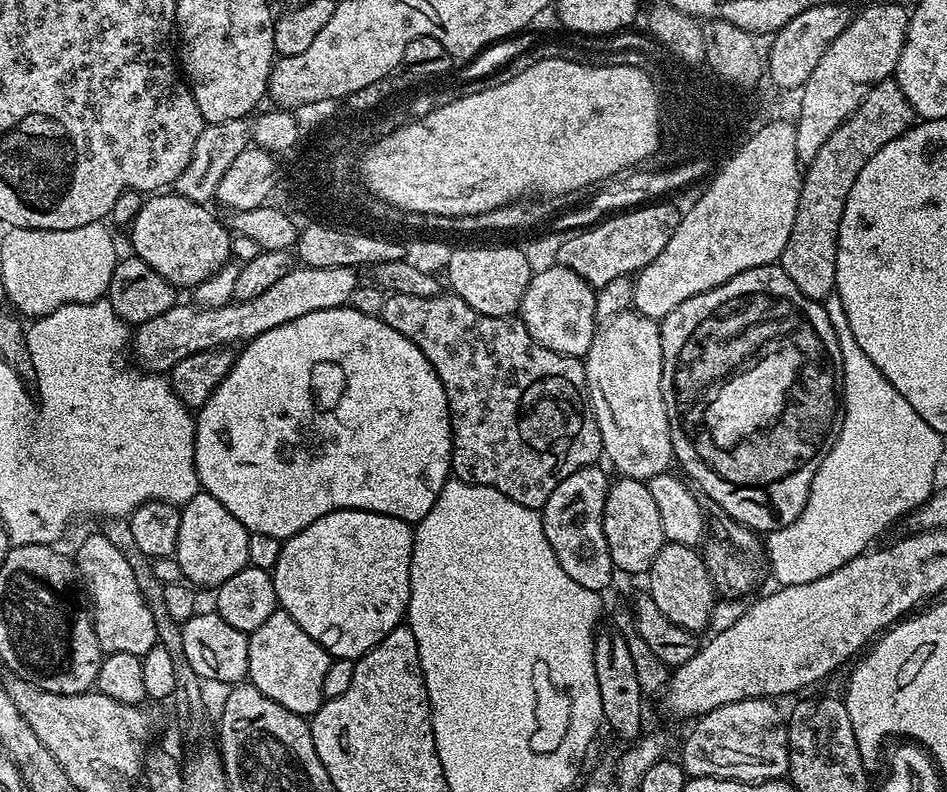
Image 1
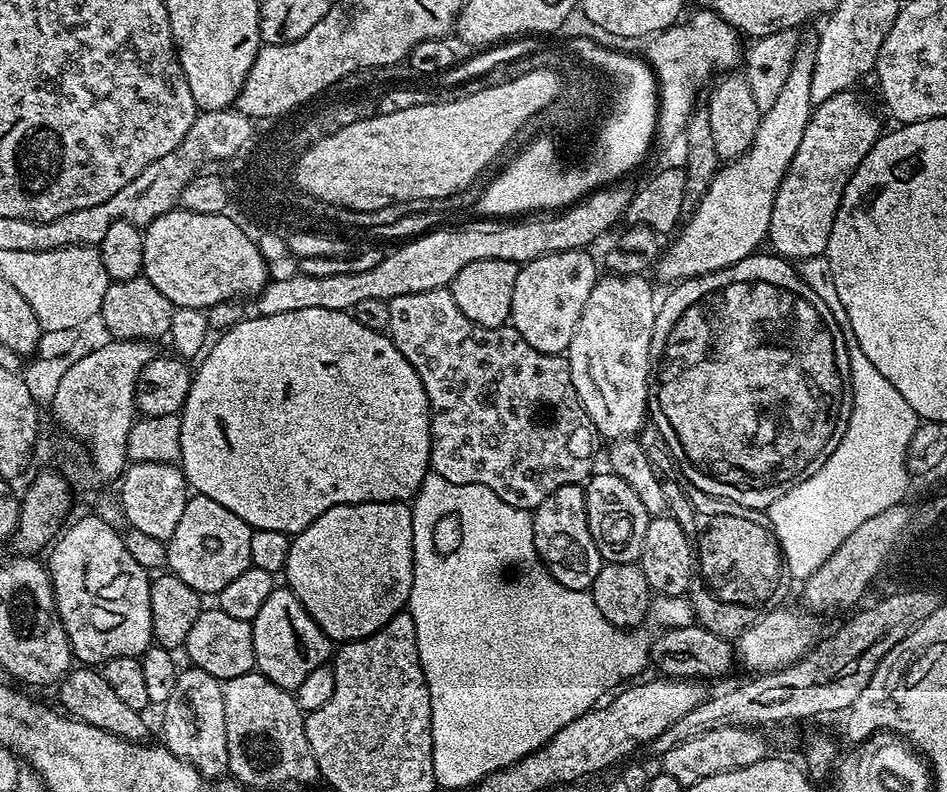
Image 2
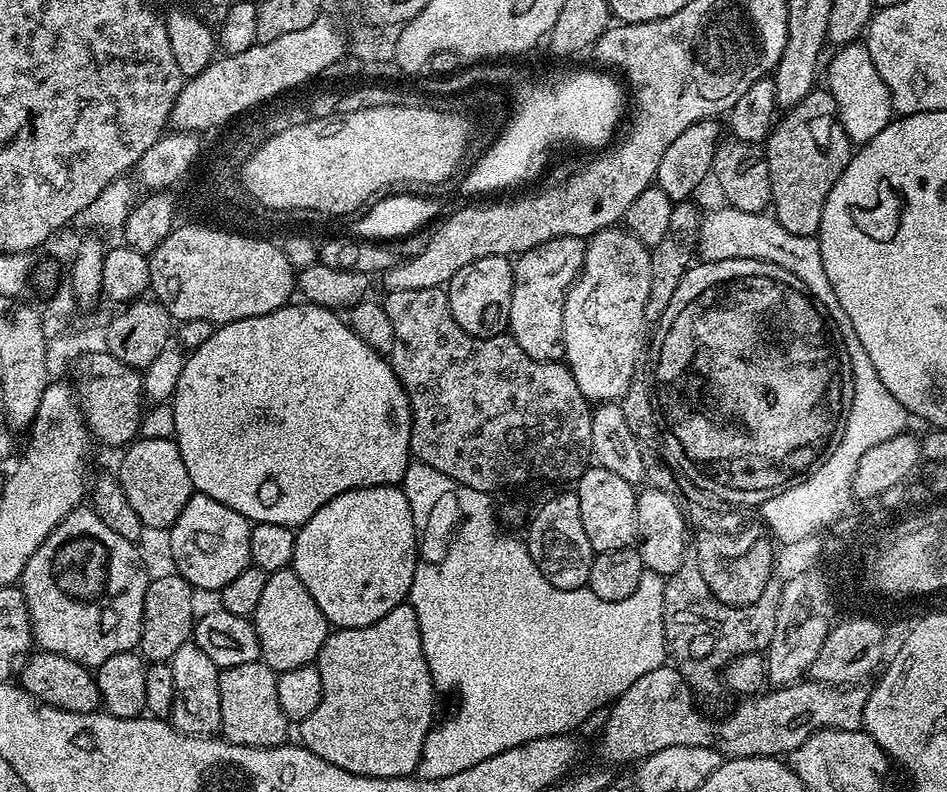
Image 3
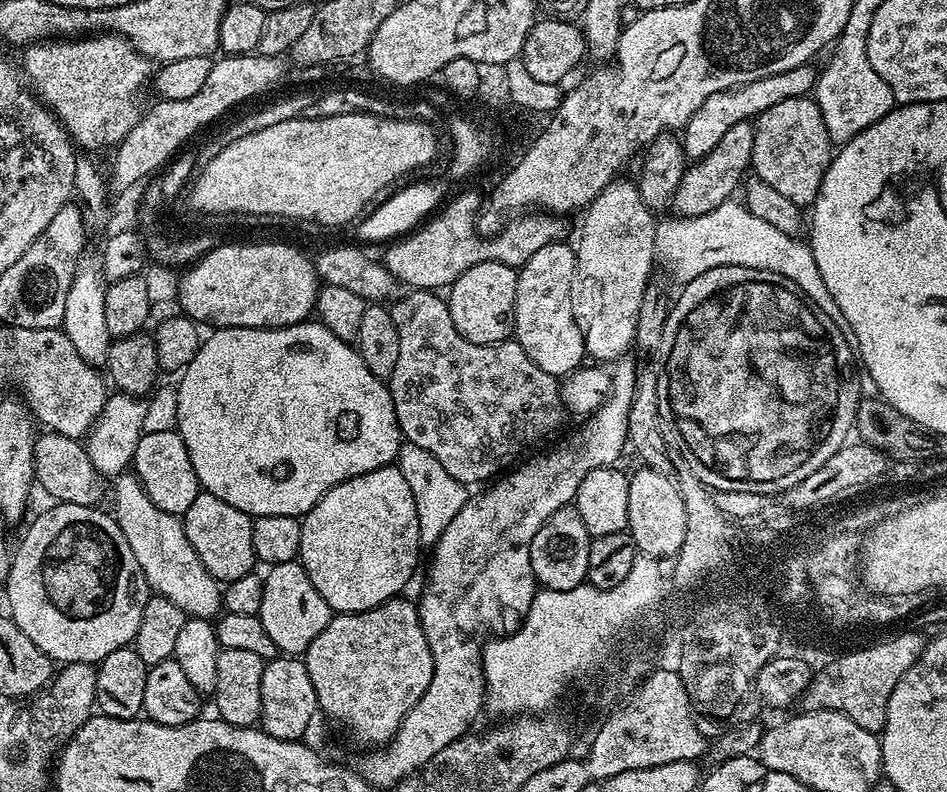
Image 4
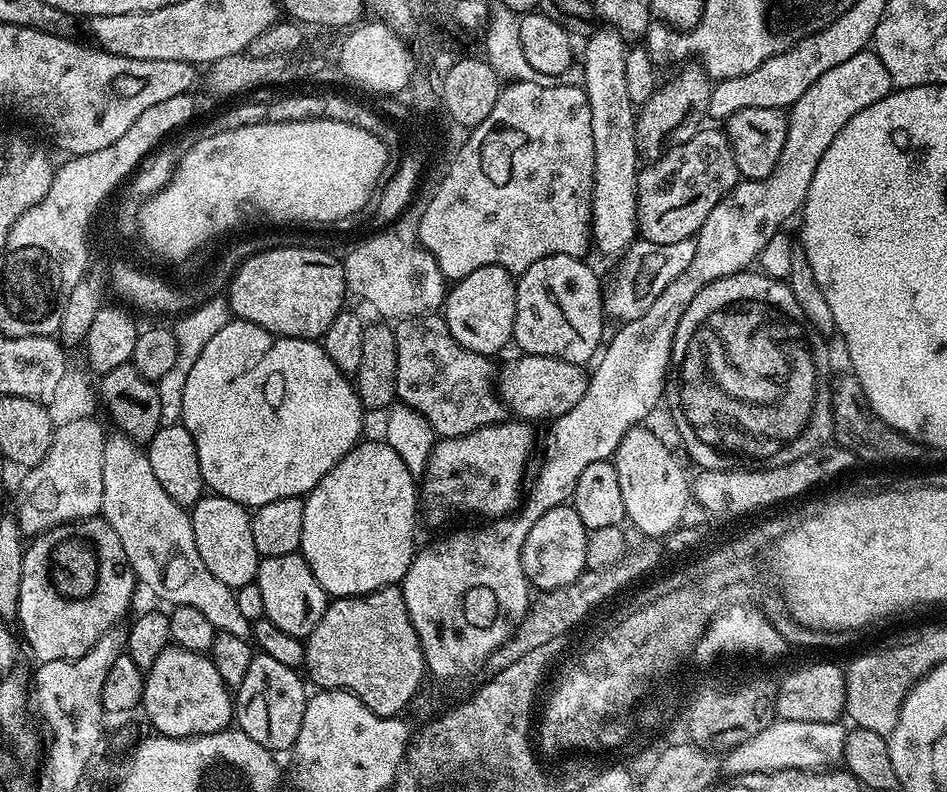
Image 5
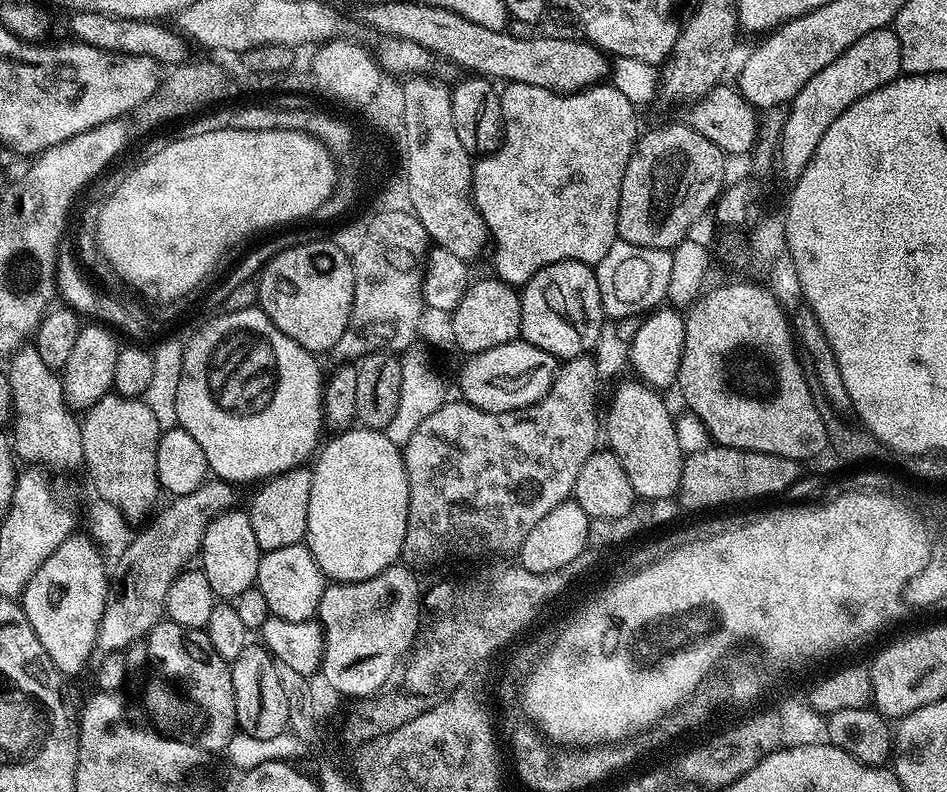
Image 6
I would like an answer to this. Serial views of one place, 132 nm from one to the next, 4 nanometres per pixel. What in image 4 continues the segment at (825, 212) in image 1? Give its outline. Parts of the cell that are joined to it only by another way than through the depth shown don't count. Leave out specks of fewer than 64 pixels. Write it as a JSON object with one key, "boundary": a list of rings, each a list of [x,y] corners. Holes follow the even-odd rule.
{"boundary":[[[811,95],[791,96],[782,102],[774,102],[774,106],[770,106],[770,110],[755,117],[754,127],[756,133],[754,134],[751,167],[754,172],[756,168],[755,175],[761,180],[770,182],[770,186],[774,186],[774,190],[778,190],[778,194],[790,198],[790,202],[797,204],[801,210],[815,204],[820,183],[834,155],[832,139],[826,130],[822,110],[816,105],[815,99]]]}

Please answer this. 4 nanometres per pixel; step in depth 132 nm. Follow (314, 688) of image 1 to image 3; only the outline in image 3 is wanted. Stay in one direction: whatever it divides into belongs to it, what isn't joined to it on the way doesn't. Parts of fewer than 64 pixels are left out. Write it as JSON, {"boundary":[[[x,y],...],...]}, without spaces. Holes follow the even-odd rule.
{"boundary":[[[291,567],[268,573],[258,610],[250,619],[258,634],[260,659],[277,674],[313,663],[330,631],[328,620],[318,610],[318,602],[310,598],[310,590],[302,586],[302,578]]]}

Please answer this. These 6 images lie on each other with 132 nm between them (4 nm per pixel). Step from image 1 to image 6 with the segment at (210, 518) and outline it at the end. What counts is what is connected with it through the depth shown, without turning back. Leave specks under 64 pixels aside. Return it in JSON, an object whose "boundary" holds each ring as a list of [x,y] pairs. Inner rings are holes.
{"boundary":[[[236,511],[221,512],[219,516],[212,518],[206,526],[198,553],[198,564],[206,574],[206,582],[210,582],[210,590],[224,602],[235,601],[242,590],[255,585],[258,562],[262,555],[247,511]]]}

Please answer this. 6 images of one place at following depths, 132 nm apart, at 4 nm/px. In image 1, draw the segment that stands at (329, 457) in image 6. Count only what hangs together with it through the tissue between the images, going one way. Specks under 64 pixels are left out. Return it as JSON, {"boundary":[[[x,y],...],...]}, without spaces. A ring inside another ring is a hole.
{"boundary":[[[338,510],[310,522],[306,530],[294,534],[280,545],[278,562],[271,570],[277,605],[310,638],[314,638],[338,660],[357,661],[366,655],[390,630],[401,627],[410,602],[413,525],[386,514],[366,510]]]}

